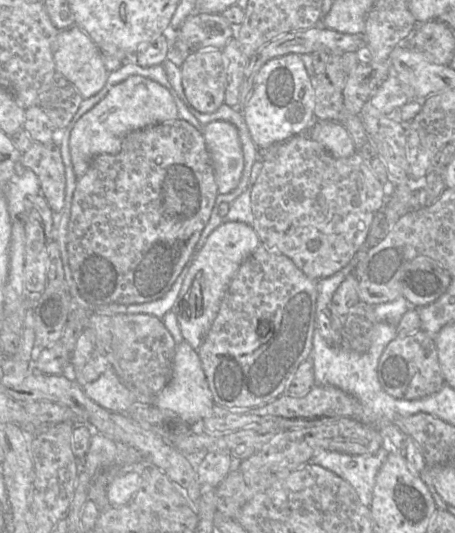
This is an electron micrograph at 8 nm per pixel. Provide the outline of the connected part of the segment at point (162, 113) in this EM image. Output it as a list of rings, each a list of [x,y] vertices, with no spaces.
[[[132,75],[113,86],[99,103],[76,122],[70,134],[69,147],[77,181],[84,176],[92,160],[97,155],[118,154],[121,150],[123,139],[128,133],[176,119],[179,119],[179,113],[171,93],[156,81],[139,75]]]

